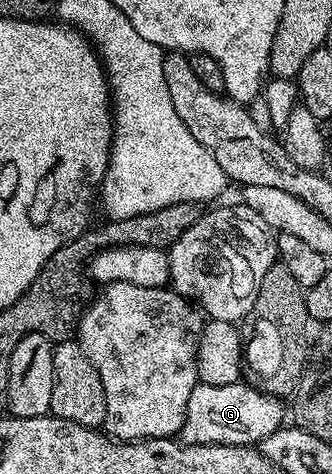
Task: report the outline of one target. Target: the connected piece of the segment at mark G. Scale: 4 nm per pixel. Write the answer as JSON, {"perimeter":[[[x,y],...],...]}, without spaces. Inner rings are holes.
{"perimeter":[[[236,383],[225,387],[196,384],[193,395],[185,411],[185,423],[181,430],[181,440],[185,445],[250,445],[263,441],[273,431],[284,424],[283,405],[278,396],[268,396],[250,383]]]}

